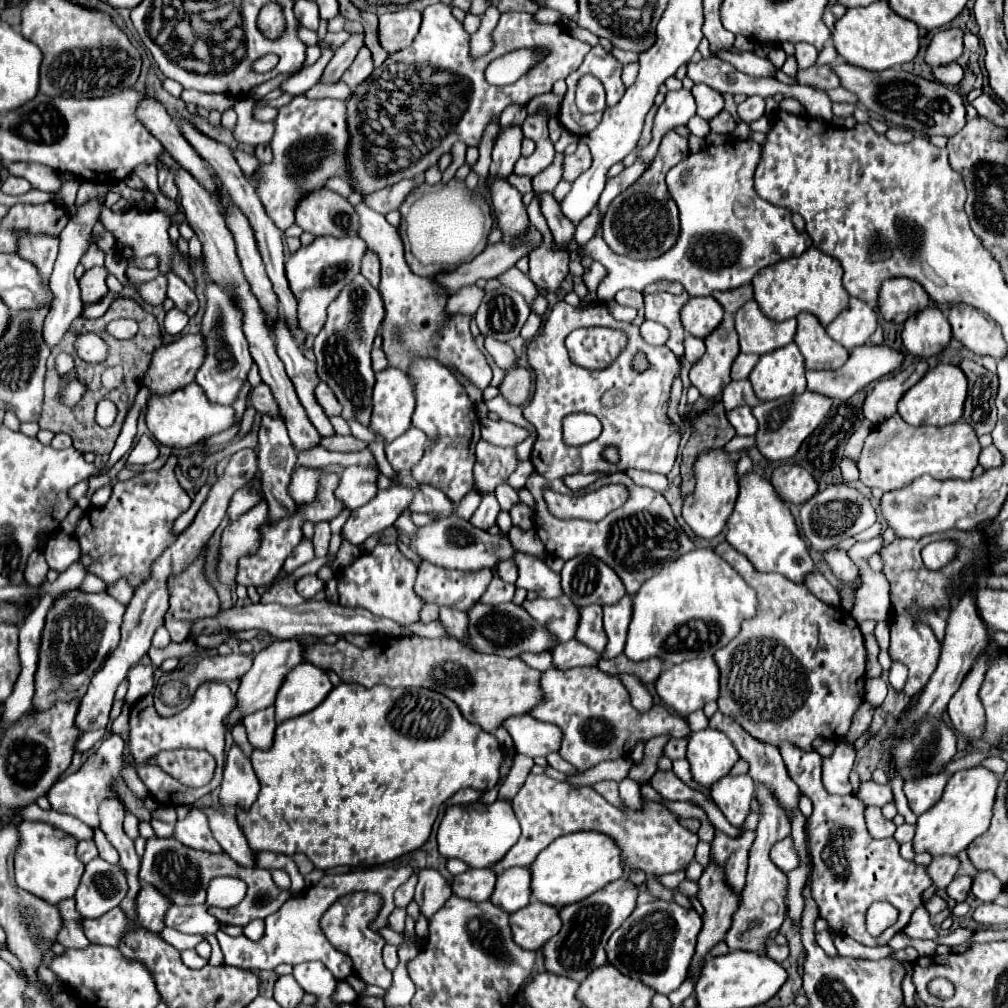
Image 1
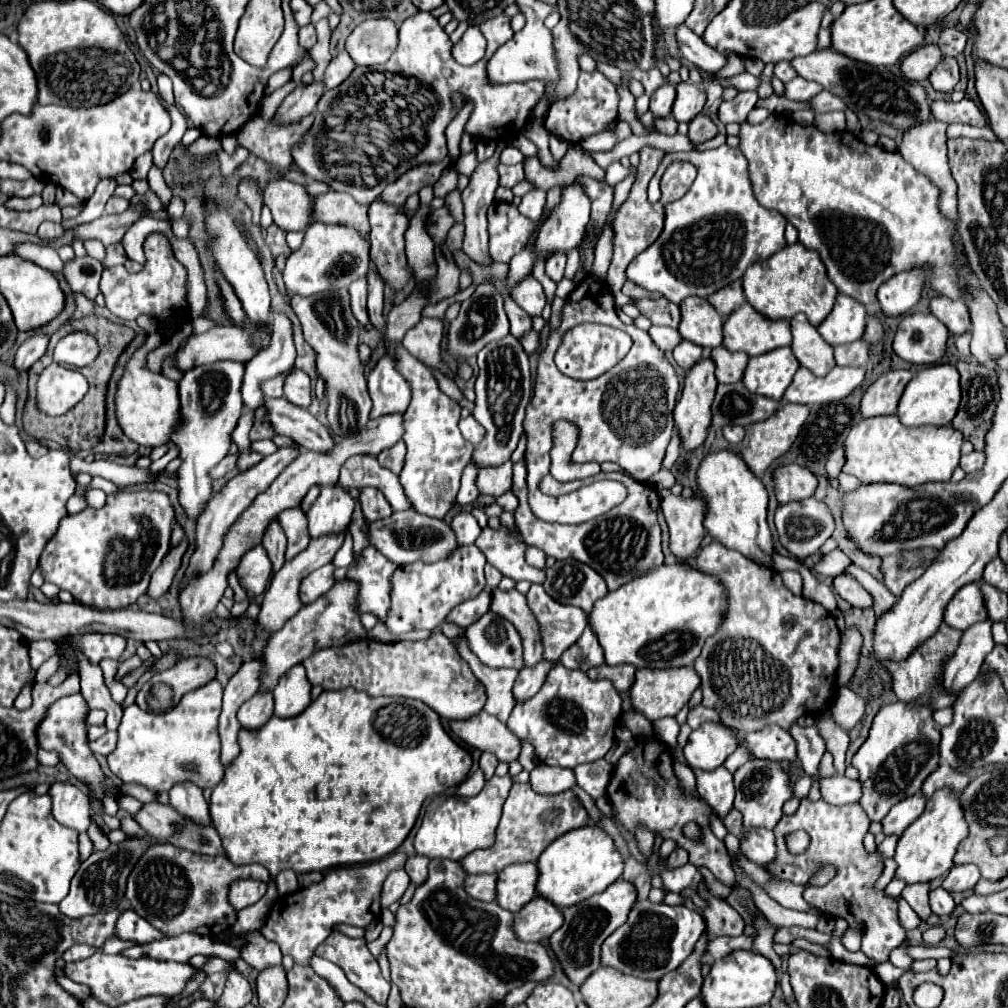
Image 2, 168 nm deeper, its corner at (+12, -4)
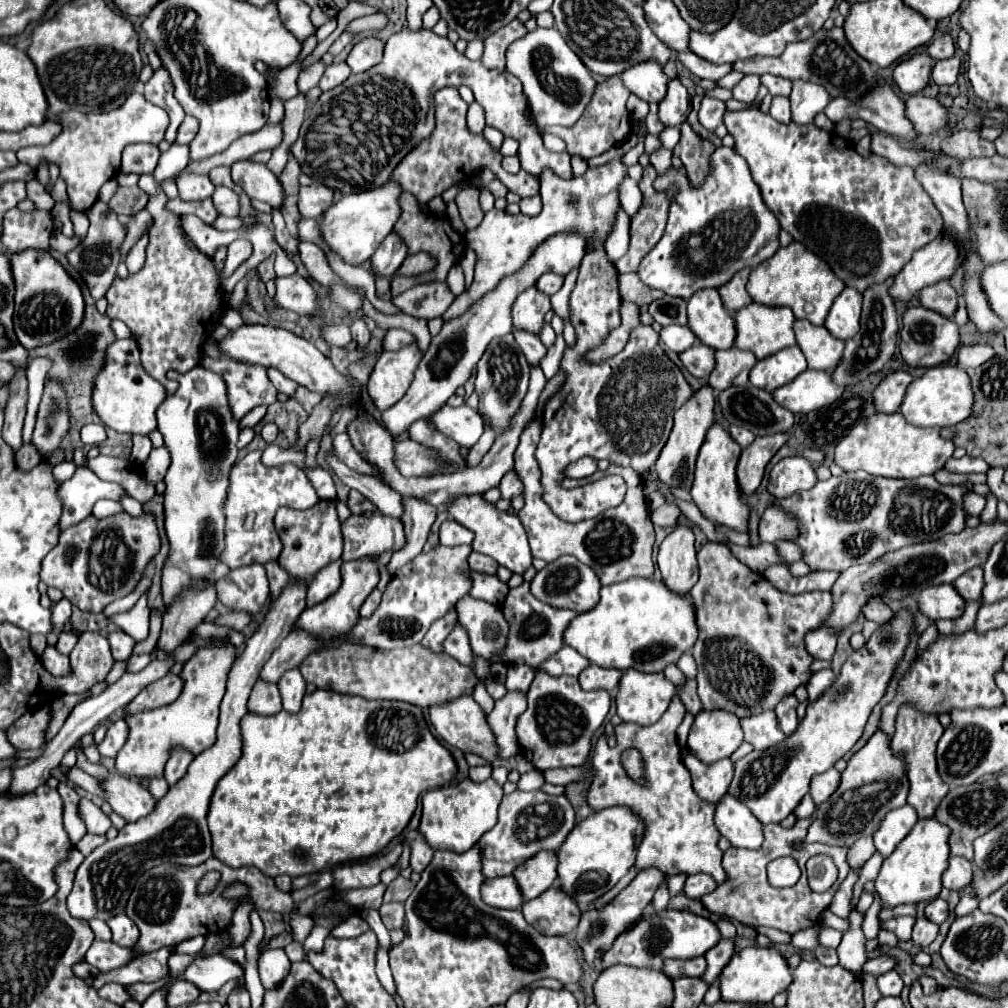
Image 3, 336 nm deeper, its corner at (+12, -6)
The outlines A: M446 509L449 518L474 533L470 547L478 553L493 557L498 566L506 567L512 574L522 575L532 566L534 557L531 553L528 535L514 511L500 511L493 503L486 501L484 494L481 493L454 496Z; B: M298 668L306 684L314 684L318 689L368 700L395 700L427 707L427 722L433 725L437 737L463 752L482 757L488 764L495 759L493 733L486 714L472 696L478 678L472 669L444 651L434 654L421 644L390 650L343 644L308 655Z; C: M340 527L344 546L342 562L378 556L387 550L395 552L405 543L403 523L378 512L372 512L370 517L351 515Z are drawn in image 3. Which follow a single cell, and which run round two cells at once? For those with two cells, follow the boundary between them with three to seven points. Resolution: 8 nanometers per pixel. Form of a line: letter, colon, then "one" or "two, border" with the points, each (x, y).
A: one
B: two, border (471, 695), (458, 695), (455, 698), (433, 703), (427, 707)
C: one

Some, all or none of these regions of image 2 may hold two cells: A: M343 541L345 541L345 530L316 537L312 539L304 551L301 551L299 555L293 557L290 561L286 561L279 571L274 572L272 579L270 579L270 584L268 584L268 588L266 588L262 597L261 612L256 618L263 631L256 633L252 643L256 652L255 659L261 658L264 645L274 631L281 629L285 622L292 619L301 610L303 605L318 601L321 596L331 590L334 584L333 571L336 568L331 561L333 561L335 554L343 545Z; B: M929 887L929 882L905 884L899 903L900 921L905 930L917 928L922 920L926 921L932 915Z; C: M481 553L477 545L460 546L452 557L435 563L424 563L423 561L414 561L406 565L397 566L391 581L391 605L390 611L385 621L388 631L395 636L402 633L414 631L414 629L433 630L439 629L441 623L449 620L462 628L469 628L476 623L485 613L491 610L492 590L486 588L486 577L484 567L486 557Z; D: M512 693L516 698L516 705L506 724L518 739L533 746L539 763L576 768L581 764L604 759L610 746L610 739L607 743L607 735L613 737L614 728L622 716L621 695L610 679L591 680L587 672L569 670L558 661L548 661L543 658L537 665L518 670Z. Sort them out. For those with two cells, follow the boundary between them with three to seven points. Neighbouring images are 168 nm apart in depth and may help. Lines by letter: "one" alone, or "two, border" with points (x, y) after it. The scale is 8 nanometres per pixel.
A: two, border (331, 563), (328, 562), (313, 570), (300, 583), (298, 594), (303, 604)
B: two, border (904, 898), (913, 909), (921, 920)
C: two, border (485, 588), (483, 587), (474, 596), (466, 598), (457, 604), (445, 617), (446, 619)
D: two, border (558, 664), (545, 676), (542, 684), (534, 694), (516, 702)

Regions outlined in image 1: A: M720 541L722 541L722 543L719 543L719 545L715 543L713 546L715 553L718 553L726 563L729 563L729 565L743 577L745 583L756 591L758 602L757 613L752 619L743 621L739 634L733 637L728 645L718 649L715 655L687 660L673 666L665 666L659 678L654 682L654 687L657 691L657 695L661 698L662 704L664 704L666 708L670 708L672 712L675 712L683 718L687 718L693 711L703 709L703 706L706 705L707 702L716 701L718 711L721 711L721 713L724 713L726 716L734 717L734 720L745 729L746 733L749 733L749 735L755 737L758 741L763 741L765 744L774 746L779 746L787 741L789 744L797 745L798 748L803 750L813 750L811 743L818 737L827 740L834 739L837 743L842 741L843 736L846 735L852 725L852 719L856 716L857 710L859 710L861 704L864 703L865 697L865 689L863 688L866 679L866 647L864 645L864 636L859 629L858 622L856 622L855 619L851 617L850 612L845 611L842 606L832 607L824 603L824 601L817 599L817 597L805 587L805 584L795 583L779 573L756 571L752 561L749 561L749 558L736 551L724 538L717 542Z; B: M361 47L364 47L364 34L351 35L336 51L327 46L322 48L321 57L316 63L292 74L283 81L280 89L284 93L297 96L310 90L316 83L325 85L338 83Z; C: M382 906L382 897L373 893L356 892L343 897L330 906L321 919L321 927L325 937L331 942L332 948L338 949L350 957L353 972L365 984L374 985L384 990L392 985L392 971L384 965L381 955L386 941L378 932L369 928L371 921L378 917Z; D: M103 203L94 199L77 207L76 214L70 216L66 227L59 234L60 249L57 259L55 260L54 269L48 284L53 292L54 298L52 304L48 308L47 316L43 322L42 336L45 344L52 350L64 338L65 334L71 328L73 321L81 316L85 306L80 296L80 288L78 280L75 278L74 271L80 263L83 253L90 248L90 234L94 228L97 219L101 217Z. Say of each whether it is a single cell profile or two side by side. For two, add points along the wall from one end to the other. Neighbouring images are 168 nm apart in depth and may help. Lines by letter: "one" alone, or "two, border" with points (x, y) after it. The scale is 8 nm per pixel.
A: two, border (711, 656), (714, 658), (719, 674), (719, 690), (716, 700)
B: two, border (334, 51), (325, 65), (318, 82)
C: one
D: one

